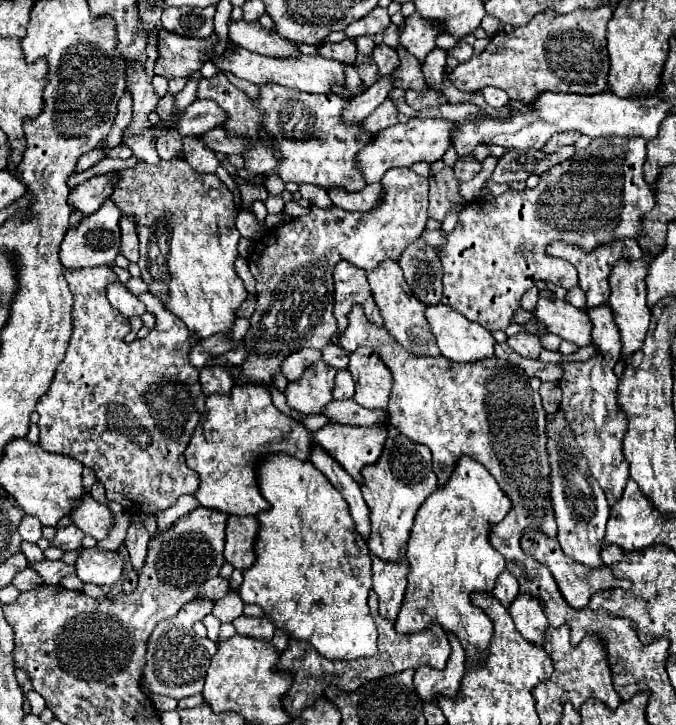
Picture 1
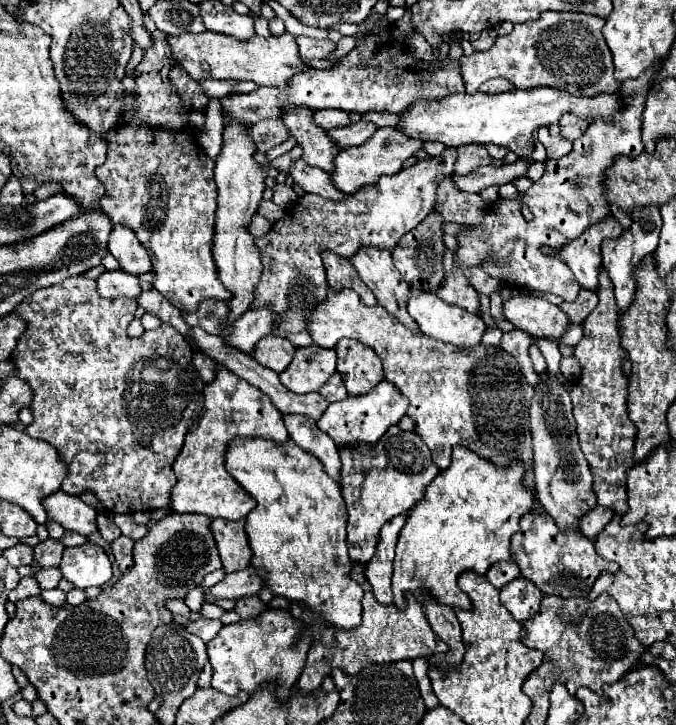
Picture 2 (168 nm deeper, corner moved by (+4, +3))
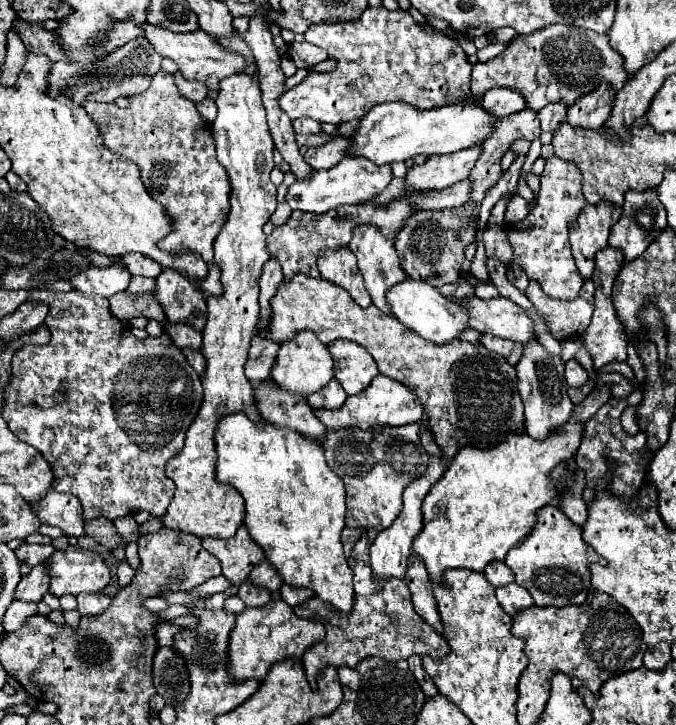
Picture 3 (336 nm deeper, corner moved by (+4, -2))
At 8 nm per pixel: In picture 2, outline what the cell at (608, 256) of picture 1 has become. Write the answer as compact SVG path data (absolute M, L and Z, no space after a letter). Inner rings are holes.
M614 217L588 227L578 239L560 249L552 249L552 255L562 259L582 289L598 291L600 275L600 245L604 239L616 239L622 235L622 227Z

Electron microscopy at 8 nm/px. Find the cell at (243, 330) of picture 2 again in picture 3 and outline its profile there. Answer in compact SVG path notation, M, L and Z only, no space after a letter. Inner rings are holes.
M270 258L264 264L262 276L260 276L260 320L258 320L260 330L264 330L264 326L268 324L268 302L276 294L282 278L284 276L282 276L282 268L280 268L278 260Z

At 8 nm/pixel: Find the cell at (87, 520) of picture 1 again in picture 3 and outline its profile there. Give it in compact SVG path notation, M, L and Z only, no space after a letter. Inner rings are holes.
M48 490L42 494L42 498L34 504L30 504L34 514L40 518L42 524L58 526L64 530L66 536L84 536L84 520L80 502L72 494L62 494L56 490Z

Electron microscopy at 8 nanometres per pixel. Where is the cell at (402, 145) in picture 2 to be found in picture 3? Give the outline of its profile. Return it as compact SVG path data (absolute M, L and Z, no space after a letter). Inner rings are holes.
M342 158L334 168L314 170L312 178L296 180L286 194L286 202L292 210L324 214L342 204L364 204L376 198L392 180L390 166L372 166L372 162L364 162L364 158Z

